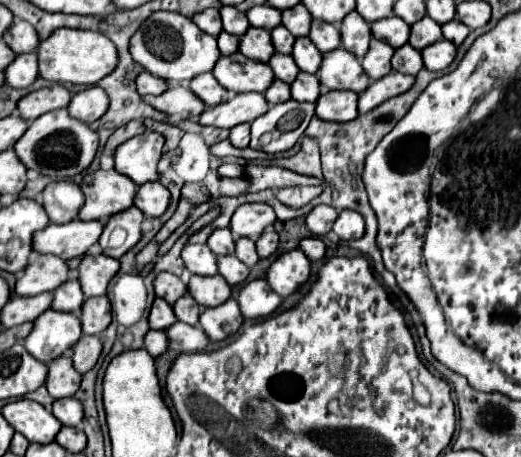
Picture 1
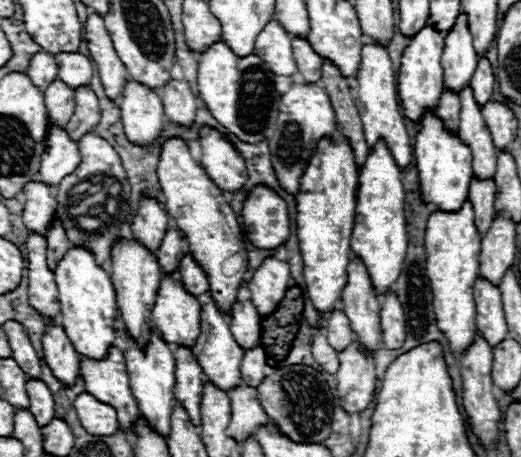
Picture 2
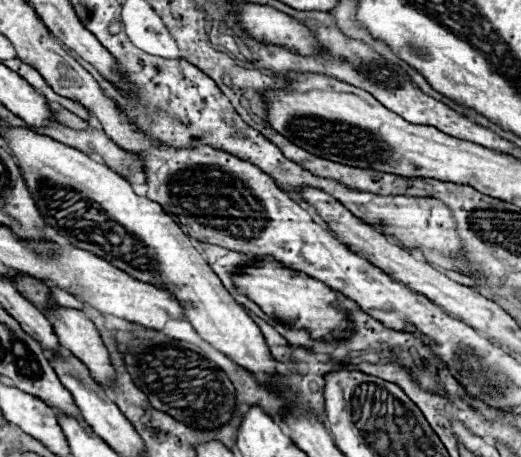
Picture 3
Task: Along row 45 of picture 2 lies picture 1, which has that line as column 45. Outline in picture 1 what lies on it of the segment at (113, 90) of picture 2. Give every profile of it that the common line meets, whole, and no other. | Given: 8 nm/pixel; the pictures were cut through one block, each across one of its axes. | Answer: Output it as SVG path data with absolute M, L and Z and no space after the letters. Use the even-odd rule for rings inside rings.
M54 84L50 88L42 88L36 92L26 94L22 100L18 100L18 116L32 122L34 118L56 110L56 108L66 108L70 102L70 92L62 84Z

